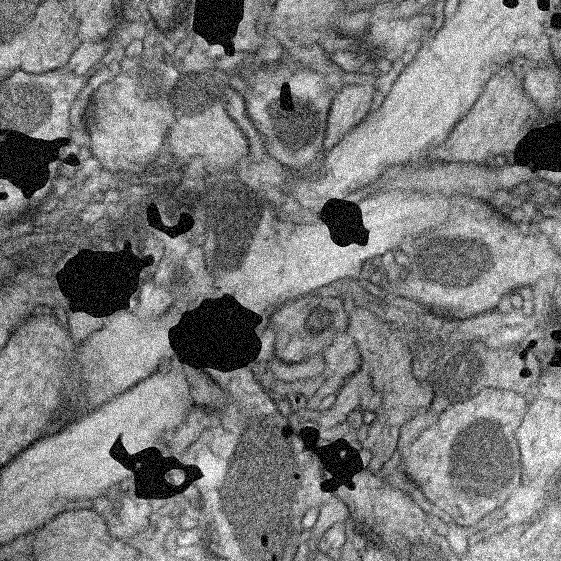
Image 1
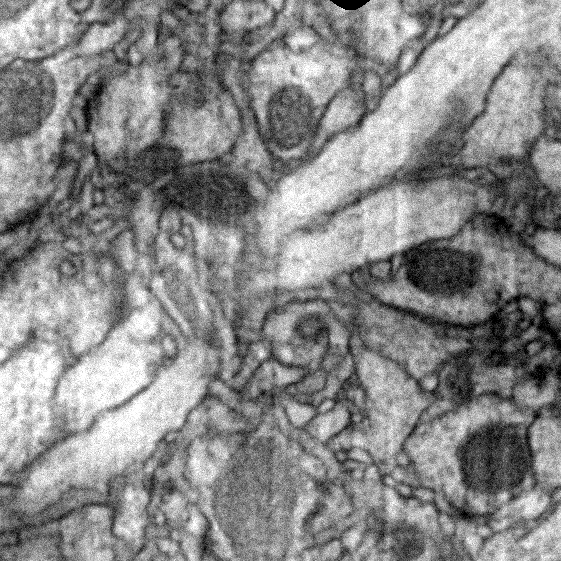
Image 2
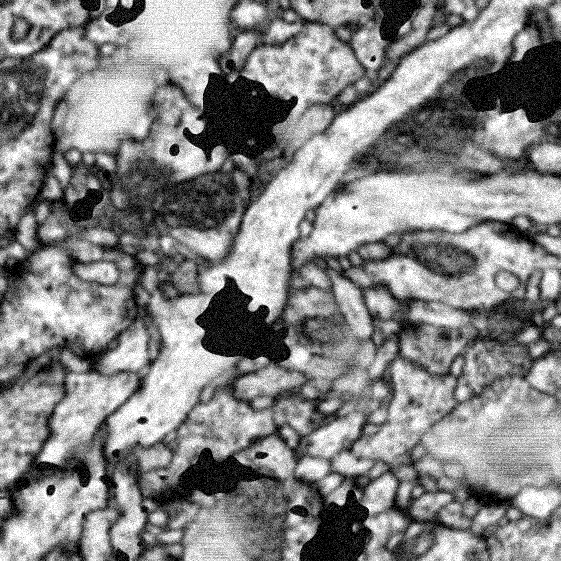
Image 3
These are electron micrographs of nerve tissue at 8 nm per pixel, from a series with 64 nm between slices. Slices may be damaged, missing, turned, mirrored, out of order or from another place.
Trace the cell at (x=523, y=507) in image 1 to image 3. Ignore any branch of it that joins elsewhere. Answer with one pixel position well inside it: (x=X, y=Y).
(x=538, y=503)

